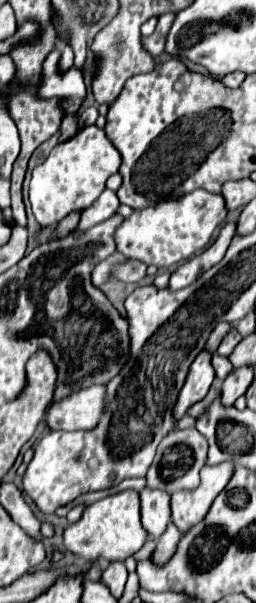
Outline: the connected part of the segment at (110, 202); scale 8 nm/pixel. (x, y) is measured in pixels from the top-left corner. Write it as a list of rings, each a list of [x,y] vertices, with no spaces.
[[[105,190],[89,208],[85,208],[85,210],[81,212],[81,222],[79,222],[79,226],[77,226],[73,232],[93,228],[95,224],[107,220],[111,214],[117,212],[119,204],[121,204],[121,202],[119,202],[117,194],[111,192],[111,190]]]

